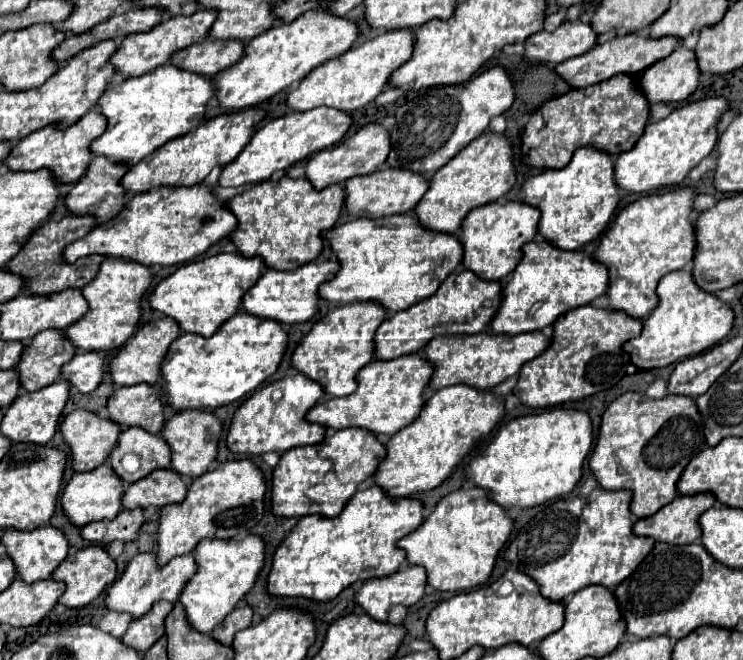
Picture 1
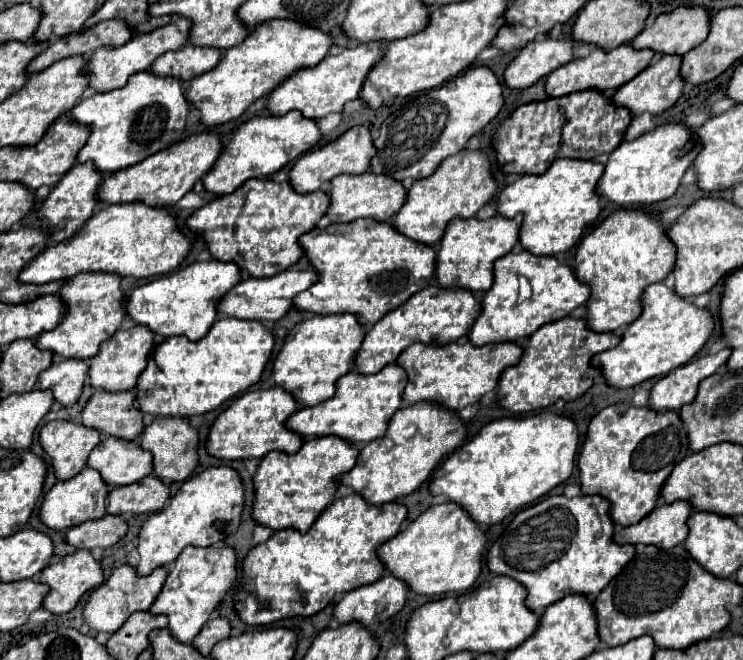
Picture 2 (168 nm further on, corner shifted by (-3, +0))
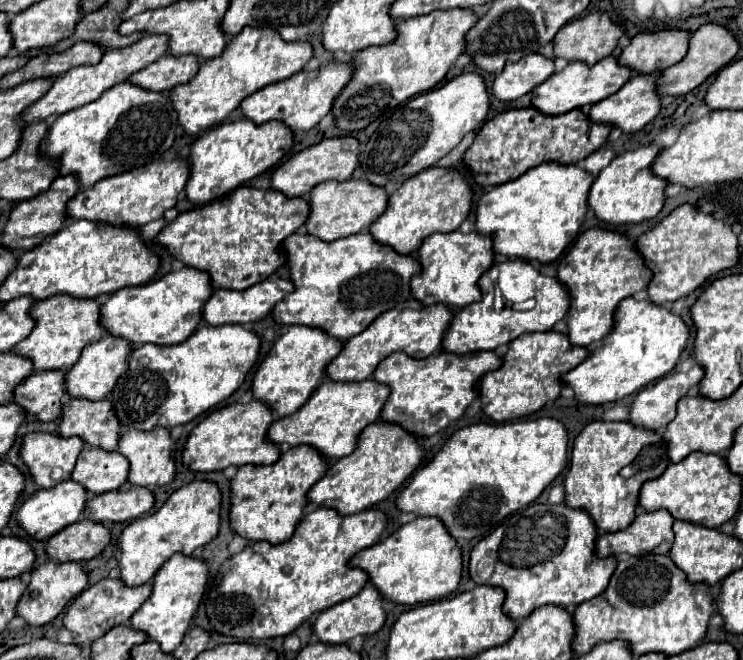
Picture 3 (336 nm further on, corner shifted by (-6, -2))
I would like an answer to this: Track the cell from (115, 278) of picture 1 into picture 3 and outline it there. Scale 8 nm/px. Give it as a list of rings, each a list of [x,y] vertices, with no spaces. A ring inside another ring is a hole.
[[[59,294],[47,300],[39,300],[31,314],[37,320],[35,330],[13,350],[15,354],[31,358],[35,370],[69,370],[75,366],[75,360],[79,360],[79,352],[83,352],[87,344],[93,344],[107,334],[99,320],[101,312],[95,298],[73,298]]]

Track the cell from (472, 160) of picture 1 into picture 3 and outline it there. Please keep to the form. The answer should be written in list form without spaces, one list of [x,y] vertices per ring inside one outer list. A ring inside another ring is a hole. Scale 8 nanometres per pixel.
[[[429,168],[411,180],[405,180],[391,196],[387,210],[369,228],[373,238],[395,248],[399,254],[415,254],[423,240],[435,232],[457,230],[469,216],[473,204],[473,188],[455,168]]]

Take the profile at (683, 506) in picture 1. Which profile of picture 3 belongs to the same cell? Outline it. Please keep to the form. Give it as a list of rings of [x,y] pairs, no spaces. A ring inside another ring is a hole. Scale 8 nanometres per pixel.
[[[667,510],[641,512],[631,528],[613,534],[601,534],[597,540],[597,556],[607,558],[623,552],[633,556],[639,556],[643,552],[667,554],[675,540],[673,524],[675,518]]]

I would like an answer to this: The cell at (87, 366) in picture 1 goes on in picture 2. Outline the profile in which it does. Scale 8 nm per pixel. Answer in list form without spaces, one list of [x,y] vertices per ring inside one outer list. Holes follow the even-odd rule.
[[[60,360],[38,376],[36,386],[40,390],[50,388],[54,402],[60,402],[62,406],[72,406],[82,392],[86,376],[88,364],[84,360]]]

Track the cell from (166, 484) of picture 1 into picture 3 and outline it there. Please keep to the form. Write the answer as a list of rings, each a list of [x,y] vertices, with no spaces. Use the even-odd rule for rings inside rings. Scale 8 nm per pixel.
[[[123,484],[121,488],[105,494],[97,494],[87,502],[85,518],[93,522],[129,522],[149,512],[155,504],[155,496],[149,488],[139,488],[135,484]]]

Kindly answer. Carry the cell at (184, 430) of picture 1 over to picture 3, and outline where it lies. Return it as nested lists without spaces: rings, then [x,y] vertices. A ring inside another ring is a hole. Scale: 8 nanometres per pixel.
[[[153,428],[147,432],[139,432],[139,430],[129,430],[121,436],[119,440],[119,452],[129,460],[131,468],[129,468],[129,482],[137,484],[137,486],[145,486],[145,488],[155,488],[155,486],[163,486],[175,480],[177,476],[177,464],[175,464],[175,446],[177,442],[169,436],[171,432],[167,428]]]

